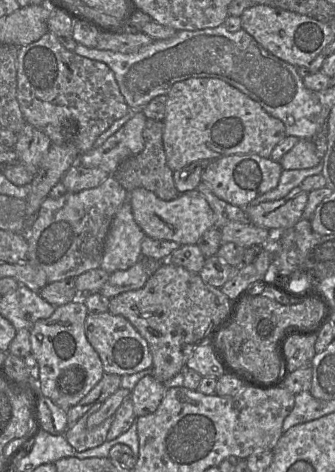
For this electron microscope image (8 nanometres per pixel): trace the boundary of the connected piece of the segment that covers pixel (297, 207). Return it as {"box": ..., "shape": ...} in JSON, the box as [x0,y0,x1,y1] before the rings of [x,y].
{"box":[245,187,308,242],"shape":[[[296,187],[279,200],[248,205],[245,211],[250,223],[269,230],[270,241],[273,242],[275,234],[294,226],[303,218],[308,194]]]}

